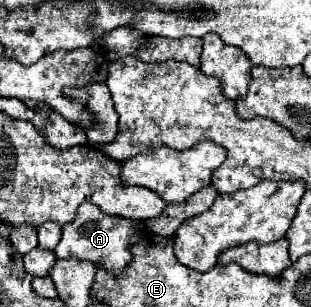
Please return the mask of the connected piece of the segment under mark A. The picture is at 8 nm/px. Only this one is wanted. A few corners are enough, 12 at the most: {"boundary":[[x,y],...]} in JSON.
{"boundary":[[91,202],[63,226],[57,258],[119,274],[145,224],[103,214]]}

